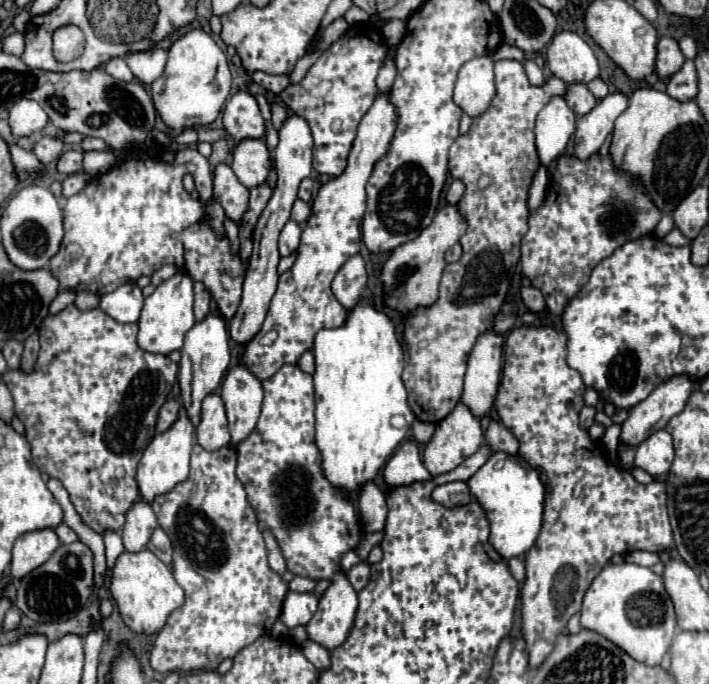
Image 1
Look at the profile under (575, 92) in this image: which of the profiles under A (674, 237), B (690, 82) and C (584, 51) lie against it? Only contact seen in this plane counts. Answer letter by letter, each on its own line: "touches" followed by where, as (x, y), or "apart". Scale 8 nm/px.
A: apart
B: apart
C: touches (576, 82)

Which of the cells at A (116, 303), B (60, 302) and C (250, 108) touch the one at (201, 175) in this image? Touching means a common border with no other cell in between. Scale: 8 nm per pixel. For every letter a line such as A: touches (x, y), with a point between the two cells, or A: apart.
A: touches (118, 287)
B: touches (68, 289)
C: apart

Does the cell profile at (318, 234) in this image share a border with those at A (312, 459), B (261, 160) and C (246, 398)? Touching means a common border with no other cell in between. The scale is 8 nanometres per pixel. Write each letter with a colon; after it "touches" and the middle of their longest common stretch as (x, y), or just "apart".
A: touches (279, 369)
B: apart
C: touches (251, 371)

